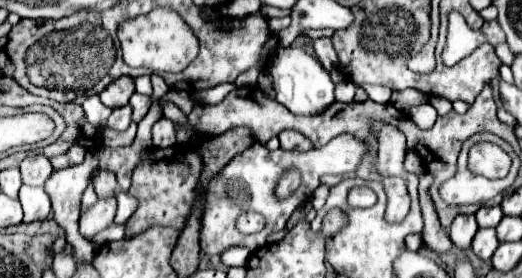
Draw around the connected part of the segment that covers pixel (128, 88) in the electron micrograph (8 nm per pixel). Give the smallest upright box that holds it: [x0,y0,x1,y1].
[98,75,136,109]

